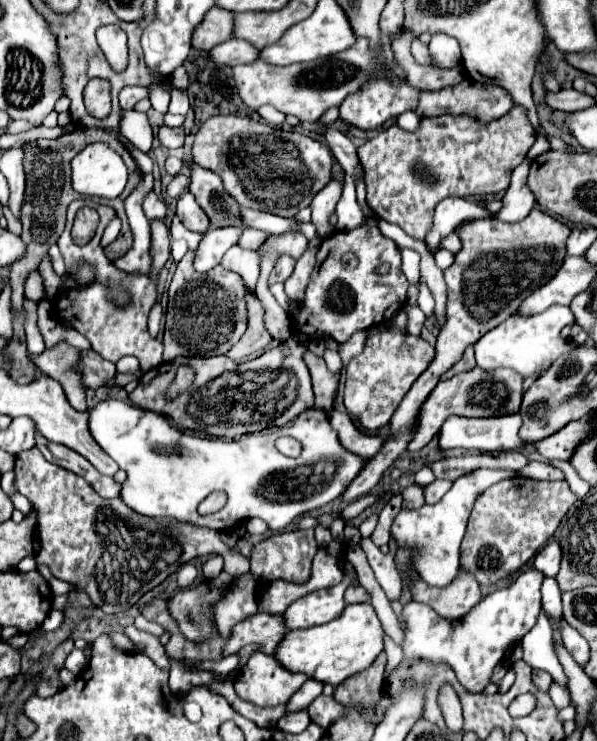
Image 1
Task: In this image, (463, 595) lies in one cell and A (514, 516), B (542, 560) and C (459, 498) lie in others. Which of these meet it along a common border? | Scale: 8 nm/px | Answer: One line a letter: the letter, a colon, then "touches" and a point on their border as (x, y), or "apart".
A: touches (473, 577)
B: apart
C: touches (437, 586)

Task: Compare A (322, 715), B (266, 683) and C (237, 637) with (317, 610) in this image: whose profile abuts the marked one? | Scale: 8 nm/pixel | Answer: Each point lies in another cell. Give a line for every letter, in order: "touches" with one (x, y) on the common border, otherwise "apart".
A: apart
B: apart
C: touches (285, 622)

